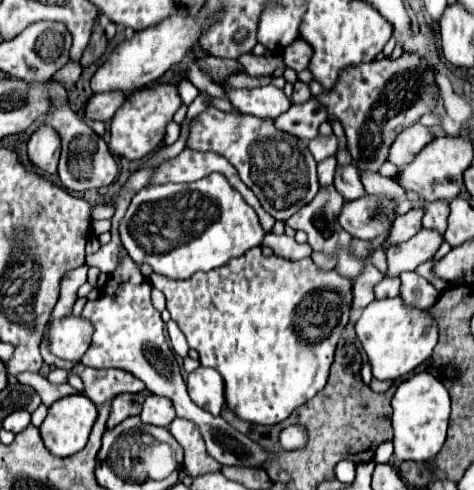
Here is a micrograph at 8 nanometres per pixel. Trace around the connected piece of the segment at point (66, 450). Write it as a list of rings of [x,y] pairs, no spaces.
[[[76,393],[58,399],[40,427],[44,445],[58,457],[74,455],[86,445],[96,415],[96,405],[86,395]]]

